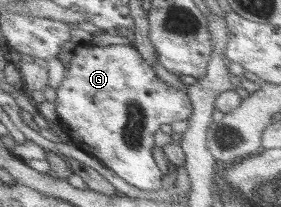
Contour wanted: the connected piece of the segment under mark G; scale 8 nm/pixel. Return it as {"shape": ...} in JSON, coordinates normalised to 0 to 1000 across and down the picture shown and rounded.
{"shape":[[[274,217],[256,246],[246,319],[231,319],[228,367],[210,425],[196,430],[196,551],[214,609],[246,652],[253,691],[335,744],[388,826],[445,874],[470,908],[544,923],[573,908],[580,836],[559,812],[537,754],[544,652],[569,604],[665,580],[676,556],[676,488],[665,459],[594,415],[552,367],[544,329],[498,285],[495,256],[466,222],[388,217],[327,227]]]}

